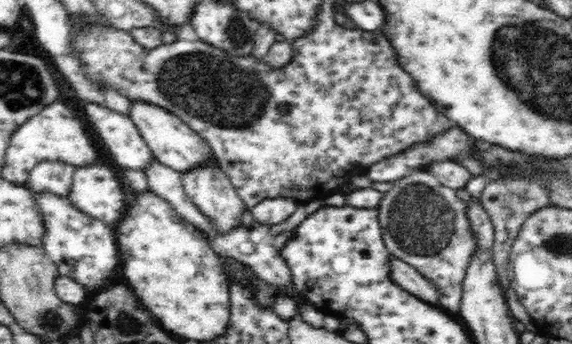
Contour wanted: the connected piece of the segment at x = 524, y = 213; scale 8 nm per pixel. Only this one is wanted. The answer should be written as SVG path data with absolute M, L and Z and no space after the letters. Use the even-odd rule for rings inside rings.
M540 172L540 178L532 178L532 180L525 180L525 178L514 178L512 180L512 176L510 178L500 178L500 180L489 182L483 190L482 205L487 209L488 216L491 217L491 223L495 228L495 244L493 246L495 269L500 286L504 291L510 287L510 246L513 245L512 242L515 241L523 221L533 212L542 210L545 205L550 204L547 186L541 180L542 175L544 175L544 172Z

